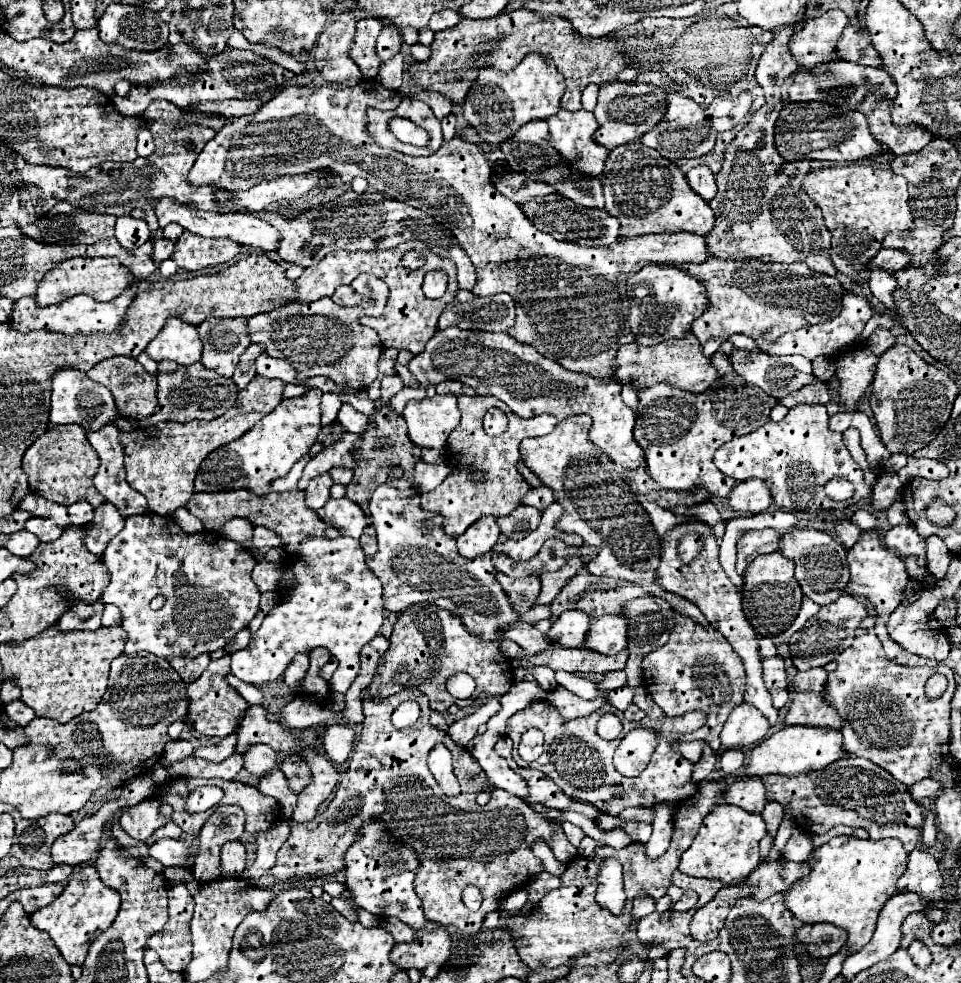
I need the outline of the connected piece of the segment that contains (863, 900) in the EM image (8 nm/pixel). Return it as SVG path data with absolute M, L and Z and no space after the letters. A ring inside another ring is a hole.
M839 835L813 849L811 873L799 879L785 895L785 905L803 923L833 923L847 931L846 948L851 953L863 949L875 927L877 911L889 895L897 893L897 879L905 873L907 851L899 839L869 841Z

